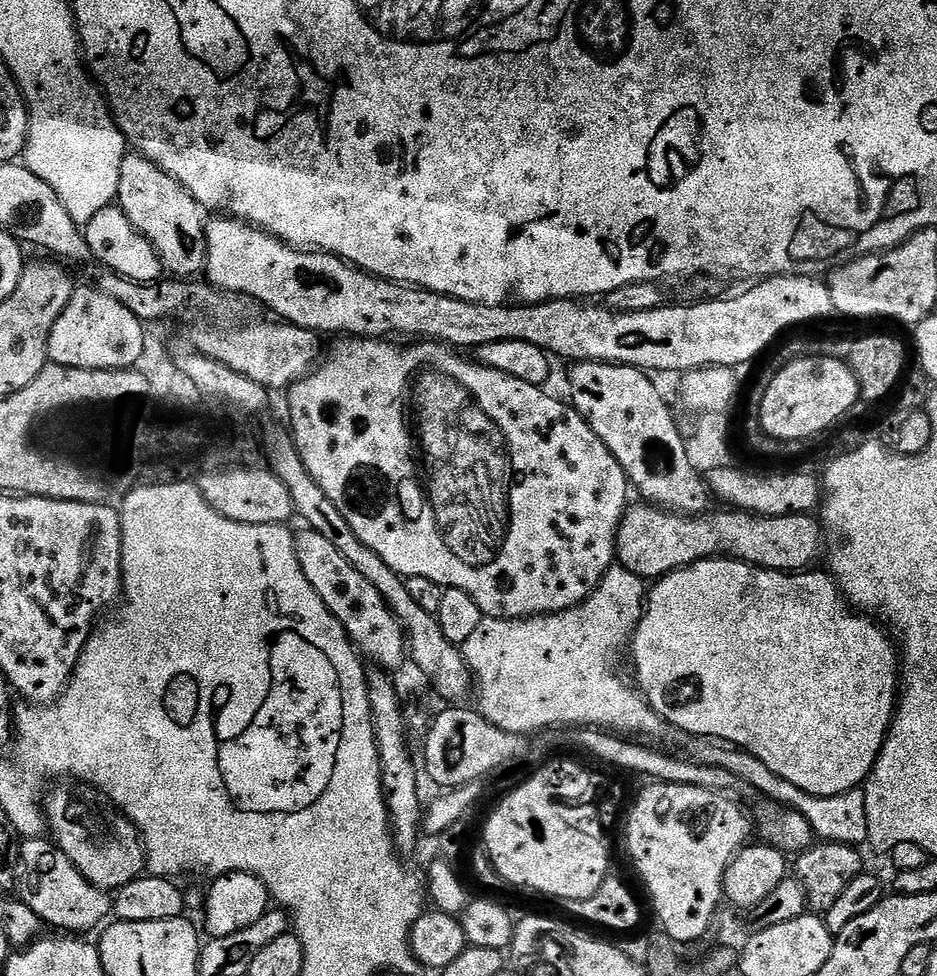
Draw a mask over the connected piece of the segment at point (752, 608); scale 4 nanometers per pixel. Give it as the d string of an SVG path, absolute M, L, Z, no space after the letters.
M709 558L687 564L685 568L674 570L651 585L646 596L644 613L630 641L630 656L632 652L632 664L636 667L635 683L639 691L648 701L648 705L671 727L673 724L674 727L689 732L687 735L692 738L711 738L754 754L758 762L770 766L774 774L786 778L786 782L794 782L794 786L798 786L798 790L806 790L806 794L833 796L861 787L876 765L876 759L882 750L884 739L888 737L888 728L892 725L898 707L898 689L902 684L902 657L893 637L871 615L853 610L844 599L839 584L827 571L816 571L775 572L735 558Z

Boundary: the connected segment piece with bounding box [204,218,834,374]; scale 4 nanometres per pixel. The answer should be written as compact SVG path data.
M235 218L209 219L204 229L208 246L208 258L204 263L207 283L222 292L254 298L267 311L269 308L276 315L273 317L317 334L340 332L336 334L343 334L348 338L412 336L408 338L423 338L457 350L475 350L490 342L525 340L534 342L534 346L544 349L553 357L561 356L567 362L601 360L603 364L625 364L631 368L642 368L649 374L687 374L695 372L697 368L739 369L739 364L750 363L772 343L775 345L787 328L792 328L795 324L808 324L811 320L824 320L834 312L831 287L825 281L823 284L823 279L814 276L769 276L753 283L756 285L749 292L744 292L733 300L709 298L688 302L688 305L680 304L677 308L665 306L646 310L642 314L611 312L603 303L585 302L580 298L547 300L545 304L523 306L479 304L371 276L361 268L346 263L339 256L332 256L328 252L301 250L285 244L269 232Z

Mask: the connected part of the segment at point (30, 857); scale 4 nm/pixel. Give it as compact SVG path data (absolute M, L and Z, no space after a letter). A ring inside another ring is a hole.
M25 839L20 844L18 868L19 899L24 900L26 906L30 906L30 910L34 910L34 914L38 914L38 918L49 929L64 934L88 934L84 932L91 928L99 929L113 915L113 897L91 884L78 870L78 866L74 866L74 862L70 862L66 853L57 848L51 839Z

